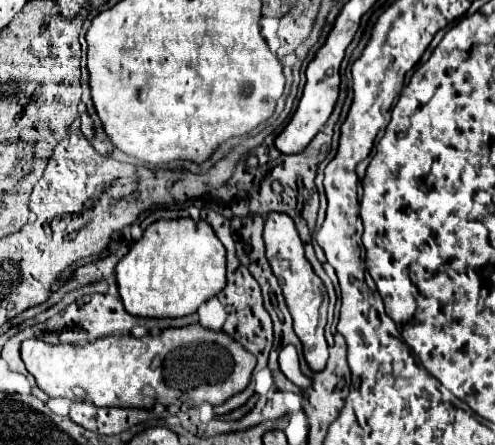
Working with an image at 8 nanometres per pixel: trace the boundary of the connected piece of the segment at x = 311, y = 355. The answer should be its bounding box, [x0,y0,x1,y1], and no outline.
[263,213,327,371]

